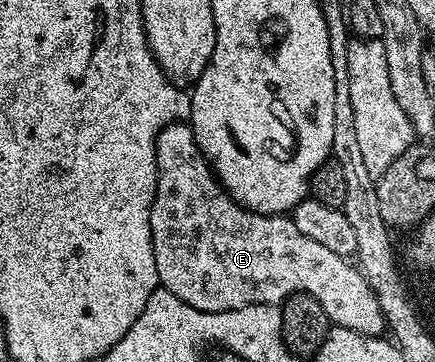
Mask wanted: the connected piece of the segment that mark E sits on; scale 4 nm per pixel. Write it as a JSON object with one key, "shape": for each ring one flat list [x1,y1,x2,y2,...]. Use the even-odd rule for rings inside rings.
{"shape":[[173,122,170,127,171,134,173,146,169,150,161,149,156,156,156,195,154,196,154,205,150,212,150,228,156,226,156,234,164,234,164,238,172,238,172,242,168,242,168,246,160,246,160,250,164,250,164,254,160,254,160,262,164,262,164,278,168,278,168,274,192,274,192,278,196,278,196,282,192,282,192,290,188,290,188,282,184,282,184,290,180,290,178,300,182,300,202,312,226,312,234,308,246,308,250,304,266,304,267,302,280,304,283,303,285,298,289,298,291,294,309,294,314,296,314,300,318,300,318,304,322,304,329,323,342,328,357,330,363,334,380,336,385,333,386,323,382,308,378,304,370,284,347,257,335,255,334,252,330,252,329,248,324,248,317,241,310,240,309,236,302,235,301,232,298,232,298,228,295,227,291,217,282,214,259,214,237,204,224,191,224,187,221,186,220,181,213,174,212,167,204,159,204,153,198,148,196,137,192,135,192,127,188,122]]}

